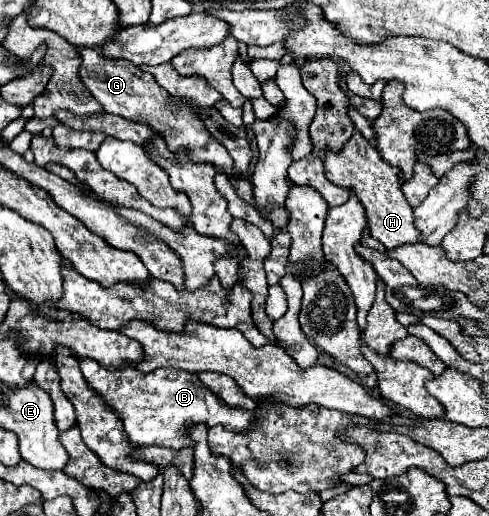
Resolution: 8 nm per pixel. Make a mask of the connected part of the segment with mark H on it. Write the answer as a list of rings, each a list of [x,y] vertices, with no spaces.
[[[354,132],[354,136],[348,140],[348,144],[340,154],[326,152],[324,166],[326,166],[328,180],[332,180],[338,186],[342,184],[346,188],[352,188],[356,192],[358,200],[364,204],[368,212],[368,224],[370,224],[368,230],[372,238],[382,242],[388,250],[394,250],[404,244],[426,244],[420,236],[420,230],[414,224],[416,220],[414,210],[402,194],[398,168],[384,162],[378,150],[360,132]]]

